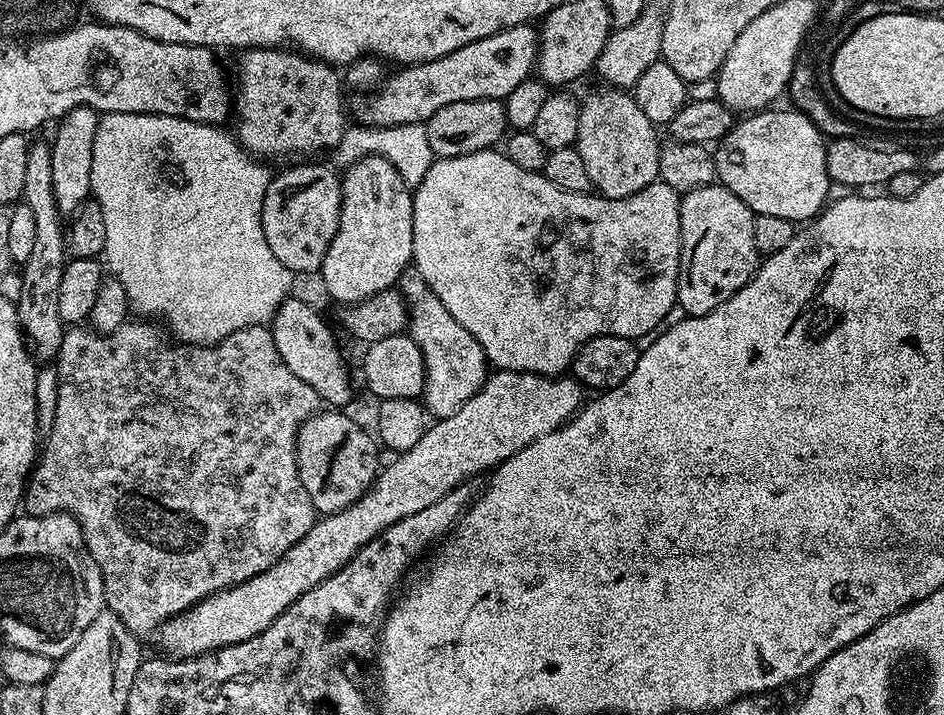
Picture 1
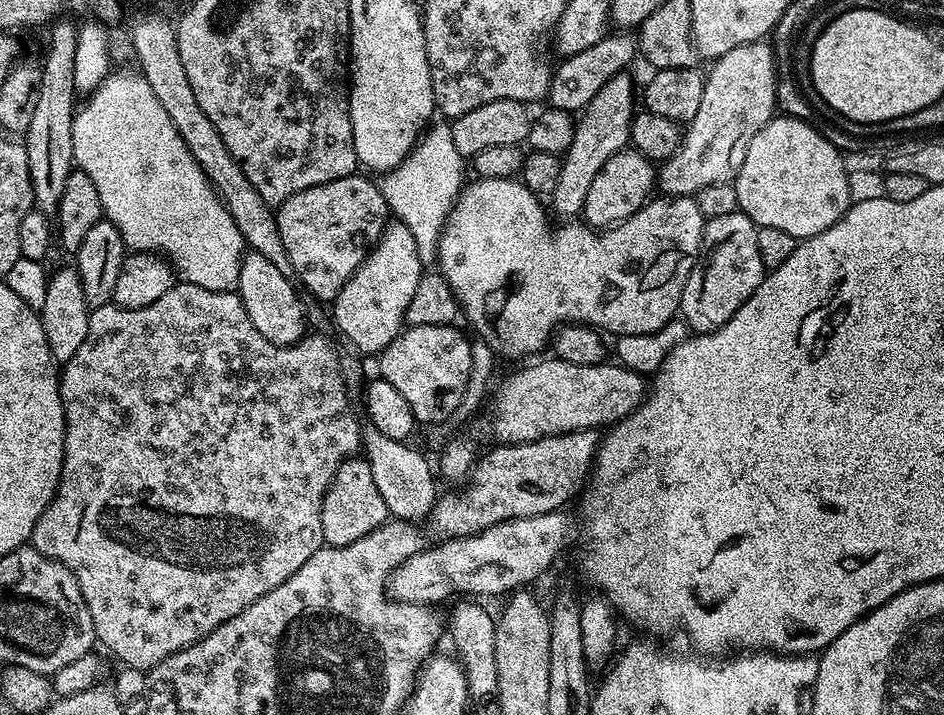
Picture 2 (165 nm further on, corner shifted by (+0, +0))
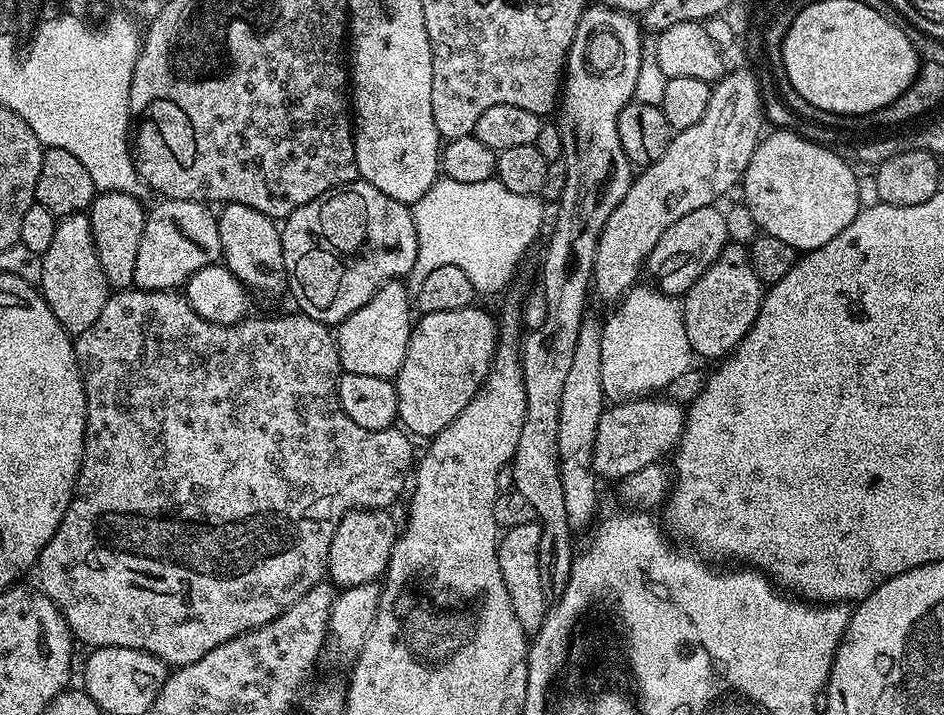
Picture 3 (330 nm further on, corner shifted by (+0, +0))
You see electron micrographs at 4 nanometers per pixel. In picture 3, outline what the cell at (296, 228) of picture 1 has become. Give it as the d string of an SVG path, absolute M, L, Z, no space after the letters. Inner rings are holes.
M359 178L298 206L298 210L283 221L280 237L284 275L288 277L287 291L292 292L300 307L297 309L303 315L329 326L340 325L354 310L366 306L384 284L411 277L418 258L418 234L414 230L411 207L390 198L390 194L382 194L378 186Z

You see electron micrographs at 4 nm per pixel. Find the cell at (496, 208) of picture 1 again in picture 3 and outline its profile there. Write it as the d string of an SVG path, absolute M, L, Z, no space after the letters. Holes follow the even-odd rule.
M713 206L702 210L693 210L686 218L678 218L662 238L650 250L646 261L646 272L653 276L660 291L668 296L683 297L684 293L694 286L705 270L722 254L722 250L730 242L726 230L726 218L719 207Z

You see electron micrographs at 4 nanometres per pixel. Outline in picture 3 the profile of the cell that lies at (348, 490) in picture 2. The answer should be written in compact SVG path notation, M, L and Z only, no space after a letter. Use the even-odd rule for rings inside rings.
M357 508L354 512L347 512L342 522L338 522L338 530L334 530L328 555L327 575L333 585L341 589L353 588L371 584L383 577L394 550L394 542L398 539L396 520L388 515L392 514L374 508Z

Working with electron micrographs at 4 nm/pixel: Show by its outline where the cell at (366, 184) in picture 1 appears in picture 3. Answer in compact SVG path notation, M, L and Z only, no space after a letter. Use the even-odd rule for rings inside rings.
M400 280L384 284L366 306L354 310L354 314L347 316L335 329L336 349L344 372L370 374L370 378L395 378L398 375L414 327L414 304L409 289L402 285Z

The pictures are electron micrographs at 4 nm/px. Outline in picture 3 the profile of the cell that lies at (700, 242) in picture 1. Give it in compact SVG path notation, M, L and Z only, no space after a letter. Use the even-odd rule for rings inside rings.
M729 242L682 297L686 338L690 338L693 353L697 357L705 356L711 362L731 354L742 338L748 336L750 326L754 326L765 291L758 274L754 274L754 266L750 266L747 247Z

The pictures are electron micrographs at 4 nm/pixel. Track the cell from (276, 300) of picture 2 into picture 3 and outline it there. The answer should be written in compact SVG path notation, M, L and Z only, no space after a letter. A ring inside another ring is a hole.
M225 203L221 208L224 209L218 212L216 225L222 242L223 263L253 293L283 293L288 286L288 277L284 275L282 238L277 221L245 204Z

